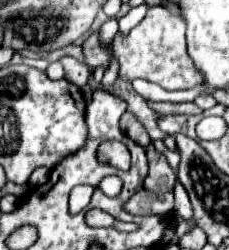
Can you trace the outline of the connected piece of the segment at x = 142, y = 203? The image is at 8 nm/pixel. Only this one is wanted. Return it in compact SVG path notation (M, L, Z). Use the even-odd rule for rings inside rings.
M153 146L147 148L147 156L149 156L149 174L145 178L145 184L127 202L125 208L133 214L167 218L173 214L175 174L167 164L165 156L159 154Z

